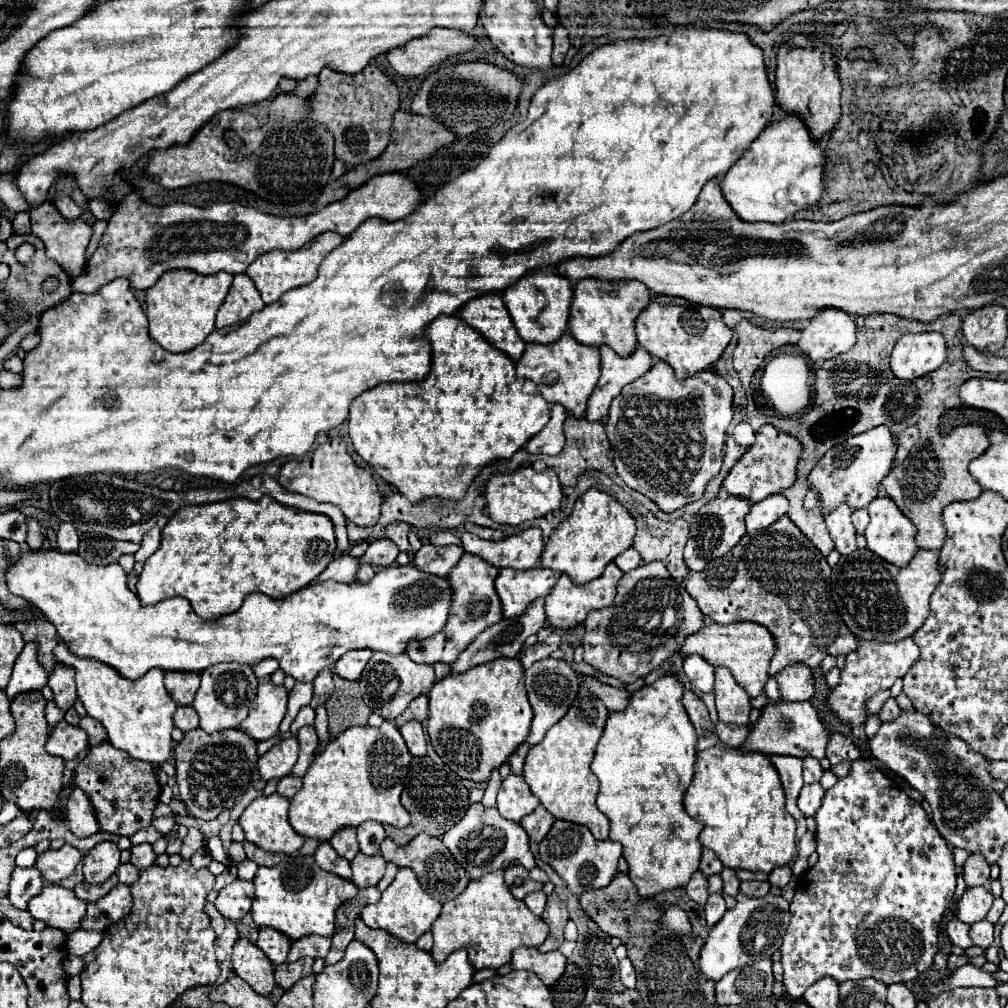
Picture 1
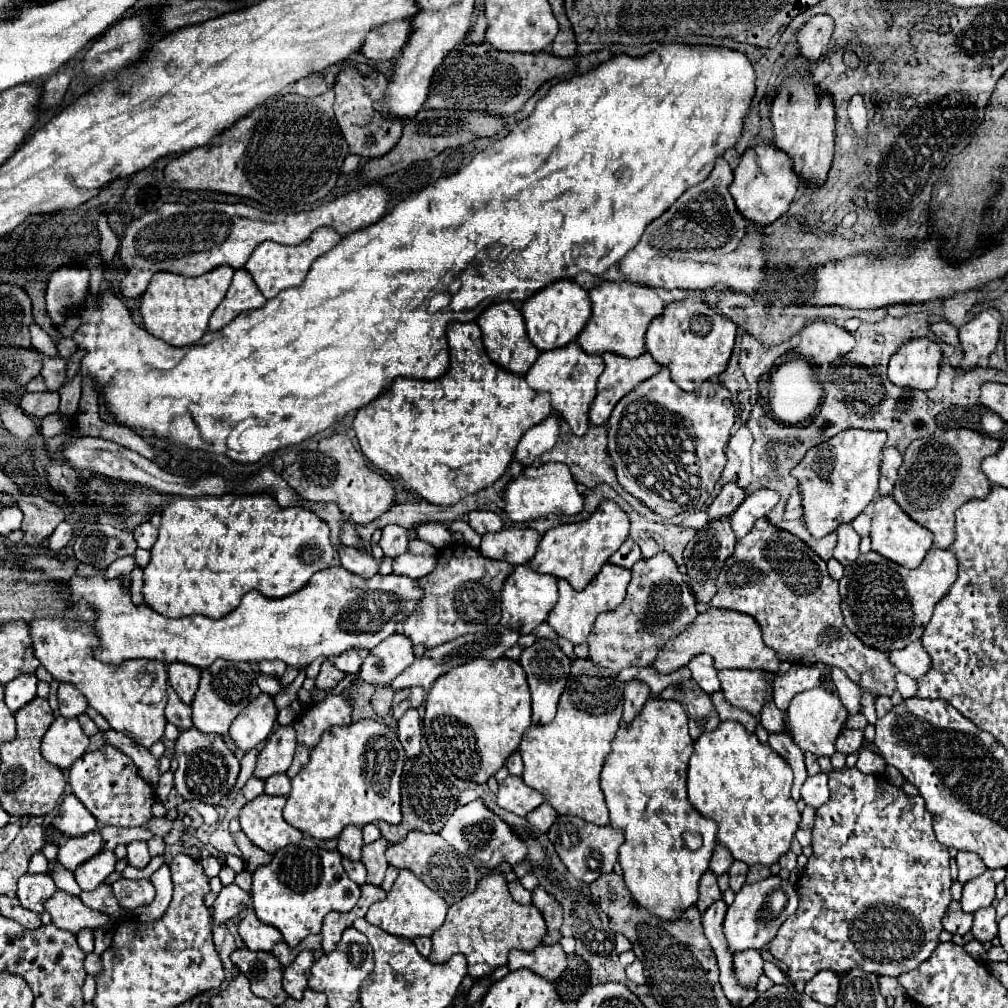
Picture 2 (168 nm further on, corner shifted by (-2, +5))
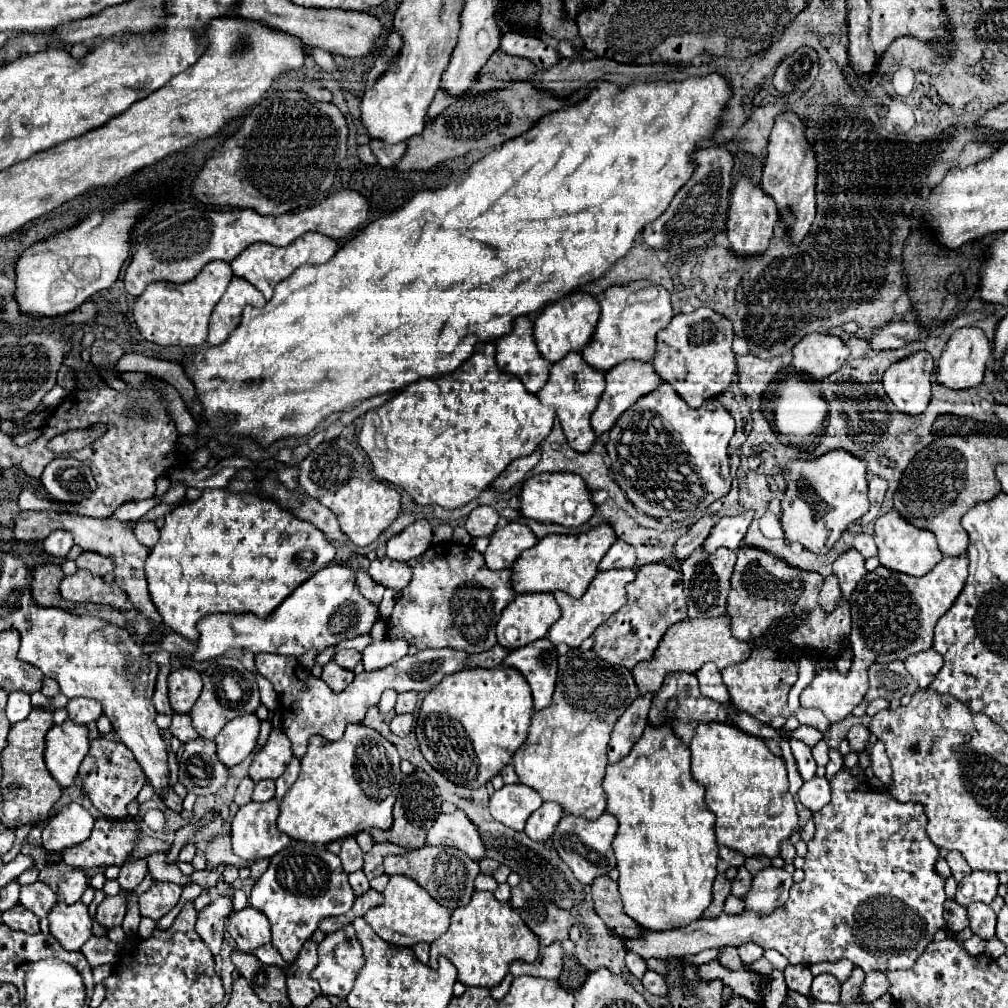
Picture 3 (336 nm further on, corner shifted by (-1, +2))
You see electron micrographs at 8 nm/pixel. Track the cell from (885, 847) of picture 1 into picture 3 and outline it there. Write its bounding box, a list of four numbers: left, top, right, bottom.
[623,766,945,972]

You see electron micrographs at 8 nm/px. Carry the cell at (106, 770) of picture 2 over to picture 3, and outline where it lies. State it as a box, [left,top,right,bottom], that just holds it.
[77,738,145,820]

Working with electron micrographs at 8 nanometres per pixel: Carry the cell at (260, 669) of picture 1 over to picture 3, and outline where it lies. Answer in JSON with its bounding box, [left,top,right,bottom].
[255,648,473,758]

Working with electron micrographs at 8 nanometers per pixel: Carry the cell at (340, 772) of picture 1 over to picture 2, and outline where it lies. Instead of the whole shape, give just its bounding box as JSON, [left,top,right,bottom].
[284,721,406,839]

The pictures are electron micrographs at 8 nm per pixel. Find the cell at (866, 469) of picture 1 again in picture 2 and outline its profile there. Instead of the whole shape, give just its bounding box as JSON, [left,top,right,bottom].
[790,429,886,539]

